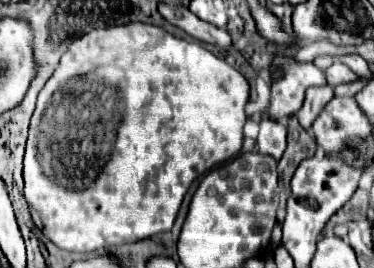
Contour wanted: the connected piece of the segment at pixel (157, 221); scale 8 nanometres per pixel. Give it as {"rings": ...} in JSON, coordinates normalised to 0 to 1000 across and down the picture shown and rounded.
{"rings":[[[348,82],[332,97],[262,104],[225,127],[219,142],[187,164],[187,179],[160,224],[160,246],[144,261],[123,321],[107,336],[96,410],[80,455],[80,507],[70,537],[70,582],[64,582],[64,687],[70,687],[64,724],[86,784],[91,828],[155,925],[171,925],[187,940],[251,940],[262,925],[364,903],[364,896],[412,881],[422,866],[455,858],[476,799],[476,776],[487,761],[487,739],[497,709],[508,701],[513,672],[556,642],[561,627],[594,604],[610,604],[642,567],[647,478],[658,463],[652,388],[663,381],[663,358],[668,358],[663,299],[631,254],[610,246],[599,224],[578,216],[561,187],[540,179],[535,164],[481,149],[449,127],[439,104],[380,90],[380,82]]]}

